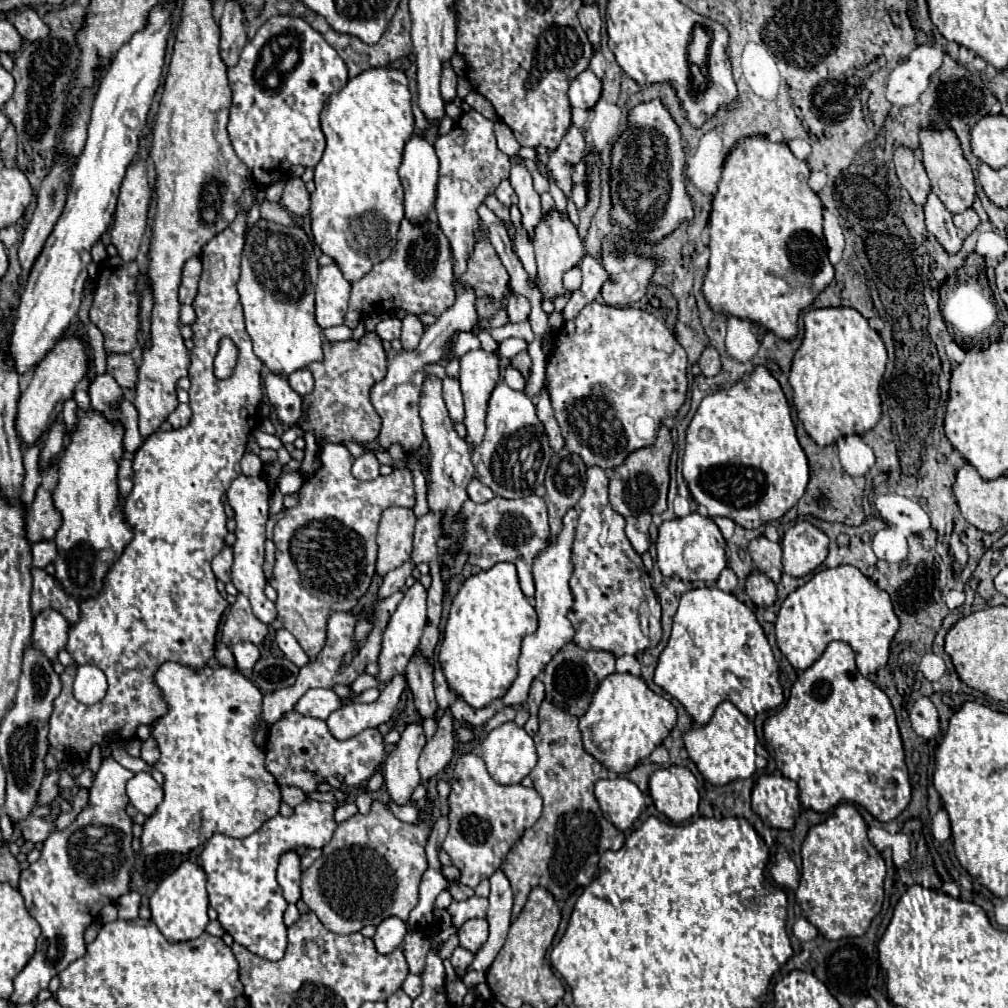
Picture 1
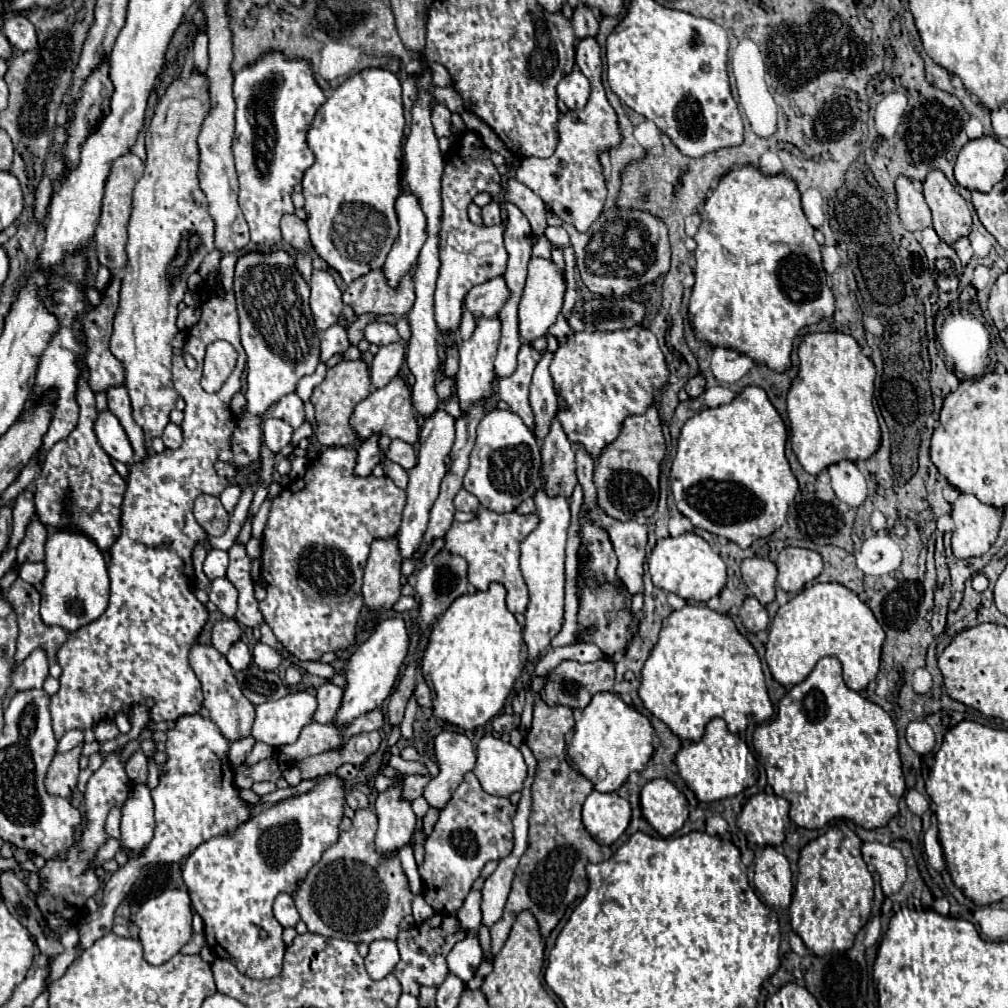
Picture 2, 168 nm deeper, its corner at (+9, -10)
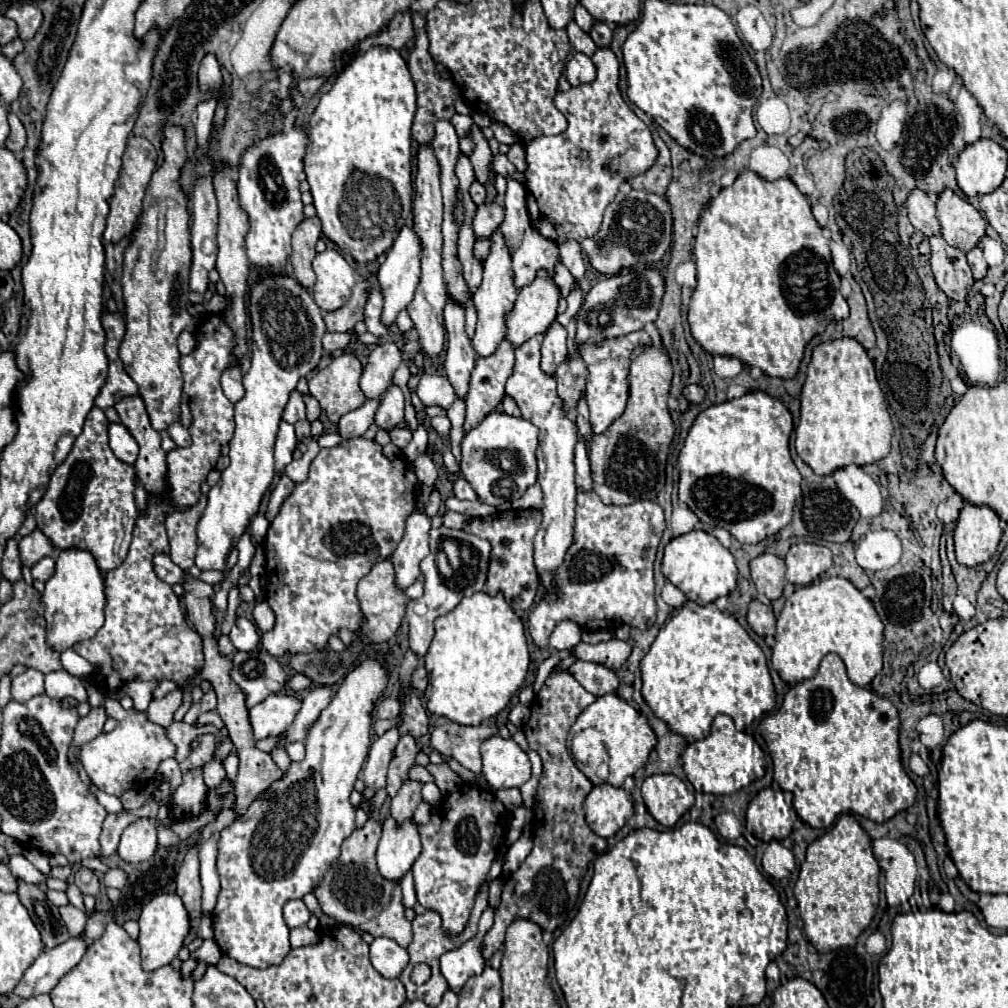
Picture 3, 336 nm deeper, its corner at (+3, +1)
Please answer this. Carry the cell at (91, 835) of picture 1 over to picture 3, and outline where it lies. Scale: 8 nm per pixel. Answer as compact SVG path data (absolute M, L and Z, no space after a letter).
M106 698L105 712L119 722L119 726L107 734L99 734L95 740L81 748L81 764L93 784L113 796L121 796L125 790L141 790L155 778L155 770L161 760L175 756L175 746L167 740L165 728L147 720L145 712L125 710L116 699Z

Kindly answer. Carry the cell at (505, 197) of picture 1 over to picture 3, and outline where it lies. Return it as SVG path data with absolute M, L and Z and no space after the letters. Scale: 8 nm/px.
M499 200L493 202L485 202L481 206L477 206L475 218L473 218L473 230L475 236L483 238L483 236L491 236L491 232L503 222L503 204Z

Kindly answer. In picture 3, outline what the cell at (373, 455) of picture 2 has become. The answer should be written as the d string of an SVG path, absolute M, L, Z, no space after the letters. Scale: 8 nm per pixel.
M391 384L381 400L377 414L375 414L377 428L391 432L403 420L403 406L405 406L405 396L403 396L401 388Z

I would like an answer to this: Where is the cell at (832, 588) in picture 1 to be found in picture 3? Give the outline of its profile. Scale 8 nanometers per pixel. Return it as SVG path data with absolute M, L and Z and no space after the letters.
M845 578L817 580L809 586L797 588L787 598L787 602L777 618L777 632L775 632L775 646L773 646L771 664L785 682L797 684L797 682L811 678L817 672L821 658L829 652L835 652L841 656L841 660L847 666L847 674L849 674L851 682L857 686L869 686L871 680L875 678L875 674L883 666L883 622L881 622L879 614L875 612L871 600L865 598L861 594L861 590L857 590L853 586L853 582L849 582Z

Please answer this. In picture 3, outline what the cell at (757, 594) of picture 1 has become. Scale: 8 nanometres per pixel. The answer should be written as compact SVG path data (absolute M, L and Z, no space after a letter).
M751 600L749 610L747 610L747 622L749 622L751 630L763 638L775 634L775 616L773 616L773 608L769 604Z

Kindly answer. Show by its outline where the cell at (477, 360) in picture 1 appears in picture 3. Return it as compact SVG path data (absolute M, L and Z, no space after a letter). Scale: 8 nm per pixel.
M493 232L491 254L483 262L483 282L473 296L479 320L477 320L477 328L475 328L475 336L471 338L471 344L473 344L473 350L475 350L477 356L485 358L485 356L495 354L495 350L499 348L499 342L503 342L503 338L507 334L505 316L515 306L515 298L517 298L517 290L515 290L513 278L511 278L511 256L507 252L507 246L505 246L503 238L497 232Z

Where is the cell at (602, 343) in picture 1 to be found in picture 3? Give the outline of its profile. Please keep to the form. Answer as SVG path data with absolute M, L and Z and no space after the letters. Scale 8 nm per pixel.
M645 330L639 332L631 332L627 336L619 336L619 338L607 338L607 340L599 340L599 342L587 342L579 346L579 354L583 358L583 362L587 364L587 406L591 412L591 428L593 434L603 434L625 410L627 398L629 398L629 384L627 384L627 376L629 376L629 366L631 366L631 352L635 348L647 348L651 346L653 340Z

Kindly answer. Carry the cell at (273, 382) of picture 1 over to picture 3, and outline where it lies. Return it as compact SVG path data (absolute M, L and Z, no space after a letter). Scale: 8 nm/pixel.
M281 420L279 432L277 432L277 442L275 442L275 468L277 472L283 472L283 468L291 462L291 454L295 450L297 438L295 438L295 428L293 424L287 424Z

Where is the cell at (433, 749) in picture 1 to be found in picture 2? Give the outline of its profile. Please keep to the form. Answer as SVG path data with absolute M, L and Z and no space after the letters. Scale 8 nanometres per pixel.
M409 775L409 777L405 777L401 797L407 799L407 801L413 801L413 799L421 797L425 785L429 783L429 779L431 779L431 777L419 777L419 775Z

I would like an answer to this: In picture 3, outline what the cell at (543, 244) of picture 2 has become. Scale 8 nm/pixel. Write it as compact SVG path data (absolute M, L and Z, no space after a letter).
M561 258L555 262L555 282L557 282L557 286L561 288L561 296L563 296L563 298L565 298L565 296L571 292L571 288L575 286L575 278L571 276L571 272L567 270L567 266L563 264Z

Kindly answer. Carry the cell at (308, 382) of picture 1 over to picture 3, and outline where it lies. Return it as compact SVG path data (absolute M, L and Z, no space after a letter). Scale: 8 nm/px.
M295 390L285 406L285 412L283 412L283 420L289 422L289 424L295 424L299 420L305 420L305 402L303 402L303 396Z

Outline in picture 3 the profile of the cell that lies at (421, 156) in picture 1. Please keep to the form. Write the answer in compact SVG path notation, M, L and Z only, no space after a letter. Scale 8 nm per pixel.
M405 224L401 228L397 240L389 248L385 262L381 264L381 268L377 272L377 278L379 278L379 284L381 284L381 292L385 296L385 308L383 308L381 320L387 326L391 326L395 322L399 310L403 310L411 302L413 292L415 292L415 288L419 284L419 274L421 274L421 240L419 240L419 234L413 230L413 226Z

